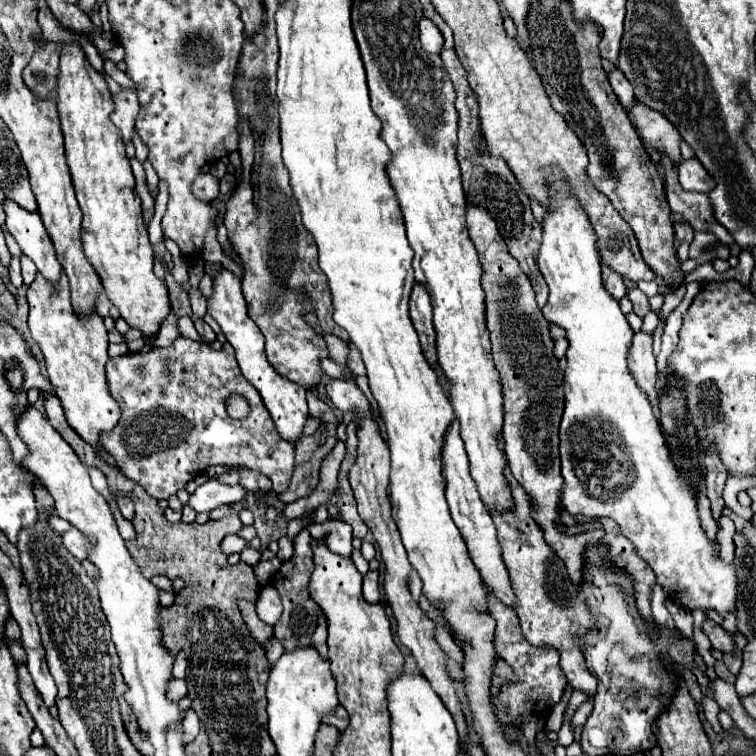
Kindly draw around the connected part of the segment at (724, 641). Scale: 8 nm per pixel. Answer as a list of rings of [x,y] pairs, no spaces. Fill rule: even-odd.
[[[706,619],[702,623],[702,631],[708,635],[710,643],[714,649],[718,651],[732,651],[734,649],[734,641],[732,641],[732,635],[728,631],[724,631],[720,625],[716,625],[714,621]]]

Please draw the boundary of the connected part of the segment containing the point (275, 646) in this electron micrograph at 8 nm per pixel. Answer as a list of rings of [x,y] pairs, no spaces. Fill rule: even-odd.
[[[272,636],[269,642],[264,646],[264,649],[267,651],[266,656],[271,665],[274,665],[284,652],[283,646],[275,636]]]

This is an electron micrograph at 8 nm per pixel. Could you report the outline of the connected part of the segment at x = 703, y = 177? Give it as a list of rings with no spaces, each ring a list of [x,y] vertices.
[[[698,159],[682,161],[682,165],[678,167],[678,175],[680,175],[680,185],[692,193],[696,191],[710,193],[712,187],[716,187],[716,181],[708,175],[708,171]]]

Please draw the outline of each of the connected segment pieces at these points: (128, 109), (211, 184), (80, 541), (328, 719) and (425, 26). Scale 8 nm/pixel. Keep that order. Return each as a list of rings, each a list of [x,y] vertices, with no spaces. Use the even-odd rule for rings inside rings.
[[[120,89],[118,95],[114,95],[114,113],[112,123],[120,129],[124,141],[128,143],[134,133],[134,121],[138,115],[138,97],[134,89]]]
[[[200,173],[192,183],[192,193],[196,193],[196,199],[210,203],[220,195],[218,185],[220,181],[216,177],[212,177],[210,173]]]
[[[72,527],[70,531],[66,531],[66,533],[62,535],[62,543],[64,543],[66,549],[68,549],[74,557],[78,557],[80,561],[88,559],[88,551],[92,549],[92,539],[88,539],[88,535],[80,533],[76,527]]]
[[[338,705],[336,711],[332,711],[332,715],[324,715],[324,723],[334,725],[336,729],[344,731],[344,727],[348,725],[348,713],[346,713],[346,709],[342,705]]]
[[[426,17],[420,19],[418,27],[420,27],[422,49],[424,49],[426,53],[440,53],[444,39],[442,39],[442,33],[438,31],[438,27],[436,27],[430,19],[426,19]]]

